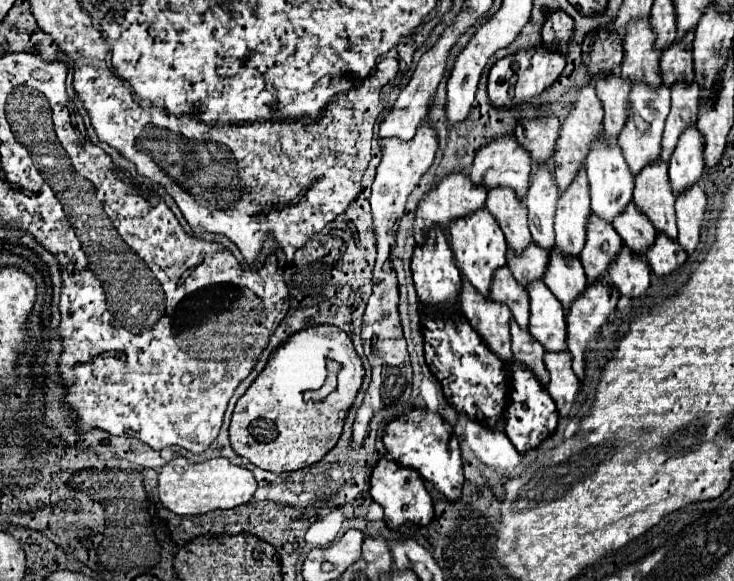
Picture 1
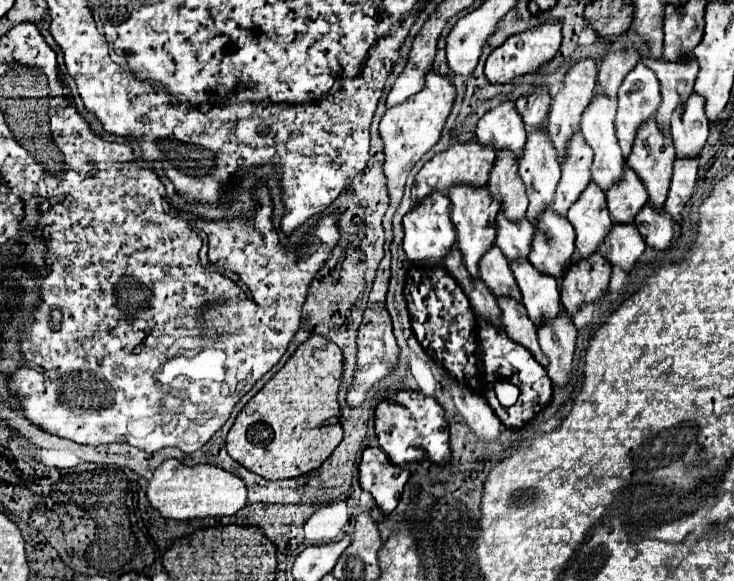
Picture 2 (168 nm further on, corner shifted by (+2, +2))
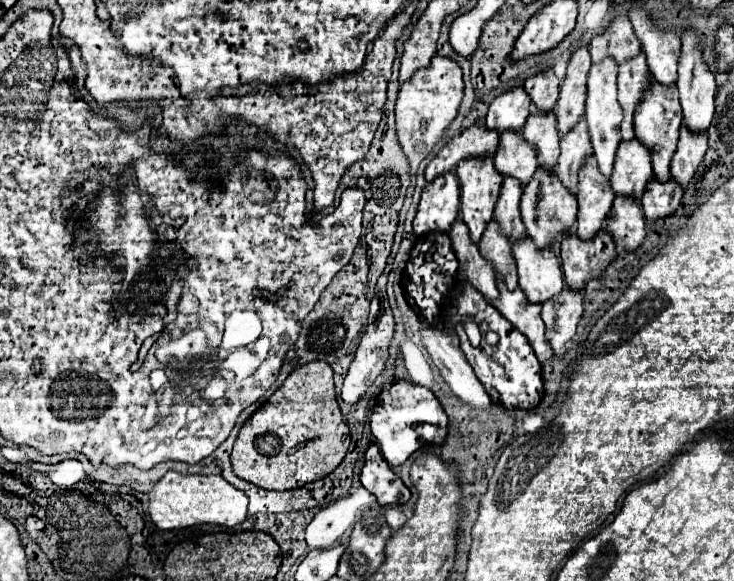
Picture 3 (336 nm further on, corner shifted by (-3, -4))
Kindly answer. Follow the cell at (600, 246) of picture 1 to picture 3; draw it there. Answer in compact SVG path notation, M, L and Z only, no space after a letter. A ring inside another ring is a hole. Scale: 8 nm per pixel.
M588 155L578 171L578 237L592 239L606 221L614 201L610 181L598 171L594 155Z

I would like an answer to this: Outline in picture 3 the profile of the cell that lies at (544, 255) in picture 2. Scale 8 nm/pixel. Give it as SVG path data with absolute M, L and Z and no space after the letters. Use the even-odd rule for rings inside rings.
M538 167L534 177L526 183L520 211L522 211L522 221L526 223L528 235L534 239L538 249L544 249L550 245L558 245L562 233L574 233L578 201L576 201L576 195L562 185L560 177L554 171L546 171L544 167Z

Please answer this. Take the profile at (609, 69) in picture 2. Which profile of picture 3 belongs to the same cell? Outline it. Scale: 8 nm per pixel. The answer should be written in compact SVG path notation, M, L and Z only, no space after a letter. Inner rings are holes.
M626 13L616 15L608 25L608 29L600 35L594 35L590 41L590 55L594 63L604 57L614 57L618 63L622 63L638 55L638 49L640 41Z

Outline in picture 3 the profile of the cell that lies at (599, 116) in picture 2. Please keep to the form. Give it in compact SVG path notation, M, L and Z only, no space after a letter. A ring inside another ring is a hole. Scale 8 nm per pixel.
M612 57L602 59L600 63L594 63L588 73L588 97L586 97L586 121L590 127L590 137L592 137L592 149L594 157L598 159L600 171L610 177L614 155L618 149L618 143L622 141L620 137L620 123L622 123L622 107L616 99L618 87L616 87L616 75L618 75L618 65Z

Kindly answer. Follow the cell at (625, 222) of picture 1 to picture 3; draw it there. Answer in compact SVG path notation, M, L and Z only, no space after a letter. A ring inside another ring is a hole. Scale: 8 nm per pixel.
M638 139L620 141L614 159L614 169L610 175L614 193L632 195L634 199L640 199L642 191L646 191L648 179L652 179L650 151Z

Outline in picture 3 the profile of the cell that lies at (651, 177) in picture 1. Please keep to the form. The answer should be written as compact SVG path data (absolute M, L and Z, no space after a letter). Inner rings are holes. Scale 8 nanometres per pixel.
M650 75L650 89L642 95L642 103L638 103L634 113L634 131L636 137L650 149L652 153L652 167L654 175L662 181L670 179L670 159L676 151L678 143L678 127L682 121L682 107L678 101L678 87L676 85L662 85Z

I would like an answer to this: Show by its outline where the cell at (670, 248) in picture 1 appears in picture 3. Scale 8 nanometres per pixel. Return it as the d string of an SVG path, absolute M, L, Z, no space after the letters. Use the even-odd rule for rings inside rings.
M656 177L650 179L650 183L646 185L646 191L642 195L642 209L648 221L656 221L660 217L668 217L672 215L682 199L682 187L670 179L666 183L658 181Z

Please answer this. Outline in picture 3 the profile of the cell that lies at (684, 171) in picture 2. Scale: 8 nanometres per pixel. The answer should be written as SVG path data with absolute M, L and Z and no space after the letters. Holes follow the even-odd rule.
M682 121L680 127L680 139L674 153L674 159L670 161L670 171L674 179L678 179L680 185L688 185L688 181L694 177L704 153L706 153L708 133L692 133L686 123Z

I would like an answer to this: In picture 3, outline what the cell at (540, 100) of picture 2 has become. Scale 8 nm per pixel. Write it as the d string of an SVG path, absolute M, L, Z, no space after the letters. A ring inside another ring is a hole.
M552 69L540 71L524 81L526 93L532 97L532 103L538 111L550 111L554 109L560 93L560 81L554 75Z

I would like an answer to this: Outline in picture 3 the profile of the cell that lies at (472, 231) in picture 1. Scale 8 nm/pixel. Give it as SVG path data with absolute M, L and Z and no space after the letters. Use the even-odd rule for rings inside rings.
M494 157L462 159L462 163L458 163L456 175L458 175L458 181L460 181L460 211L462 211L464 223L470 229L472 241L478 243L478 239L482 237L482 231L486 229L486 223L490 223L490 219L492 219L494 205L498 201L500 187L502 187L502 175L494 167Z

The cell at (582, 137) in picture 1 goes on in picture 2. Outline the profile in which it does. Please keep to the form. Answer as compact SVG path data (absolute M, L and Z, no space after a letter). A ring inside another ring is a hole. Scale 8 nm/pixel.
M581 59L579 63L575 63L567 77L565 77L565 87L557 93L557 97L551 103L551 111L549 111L549 123L547 123L547 133L549 139L553 143L553 147L557 149L559 157L565 157L567 153L567 145L571 141L571 137L577 133L579 123L581 123L581 115L585 111L585 107L591 103L593 99L593 91L595 91L595 83L597 83L597 67L593 59Z

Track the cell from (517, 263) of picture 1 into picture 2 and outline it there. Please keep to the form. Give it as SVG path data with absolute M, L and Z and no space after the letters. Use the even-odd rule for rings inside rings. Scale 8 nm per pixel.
M497 217L497 241L495 245L503 251L503 255L509 261L519 261L527 259L531 253L531 243L533 243L535 229L529 225L529 221L521 221L513 225L513 221L505 221L505 217Z

